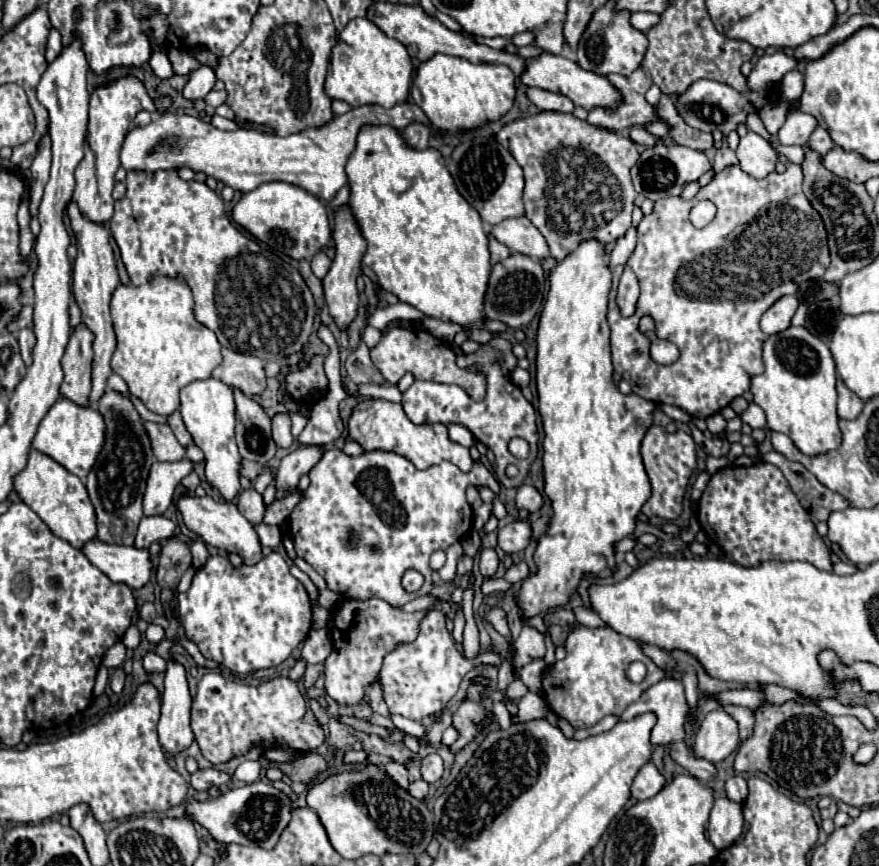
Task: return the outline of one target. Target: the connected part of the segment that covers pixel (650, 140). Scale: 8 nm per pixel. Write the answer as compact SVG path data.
M634 126L634 128L630 128L630 138L632 138L636 144L648 146L648 148L652 148L652 146L658 142L658 138L656 138L654 134L650 134L650 132L646 130L646 126Z

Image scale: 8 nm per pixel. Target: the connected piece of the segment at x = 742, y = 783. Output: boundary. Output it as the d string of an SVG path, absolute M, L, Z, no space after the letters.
M742 776L730 778L730 780L726 782L726 794L728 794L730 800L742 804L742 802L746 800L746 796L748 796L748 784L746 784L746 780L744 780Z

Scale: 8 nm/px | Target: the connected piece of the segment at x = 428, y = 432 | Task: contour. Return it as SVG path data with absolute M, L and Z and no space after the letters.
M380 398L358 402L352 408L352 416L348 418L348 440L358 442L366 452L372 450L396 452L408 458L420 470L430 468L432 464L440 464L442 460L456 464L462 472L468 472L472 468L472 458L468 448L452 442L448 438L448 430L444 424L412 424L404 414L402 404L398 402L388 402Z

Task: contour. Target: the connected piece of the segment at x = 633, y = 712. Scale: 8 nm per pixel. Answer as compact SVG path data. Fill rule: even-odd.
M662 680L654 686L650 686L642 698L636 702L636 704L630 704L624 714L620 716L620 720L632 720L634 716L640 716L644 712L654 712L656 714L656 726L652 728L652 746L664 746L664 748L670 748L670 758L680 764L684 770L688 770L692 776L700 778L700 780L710 780L714 774L716 774L716 768L712 762L704 760L704 758L698 758L694 756L694 750L686 746L684 742L684 718L686 718L686 710L688 710L688 704L686 704L686 698L684 698L684 686L680 680Z

